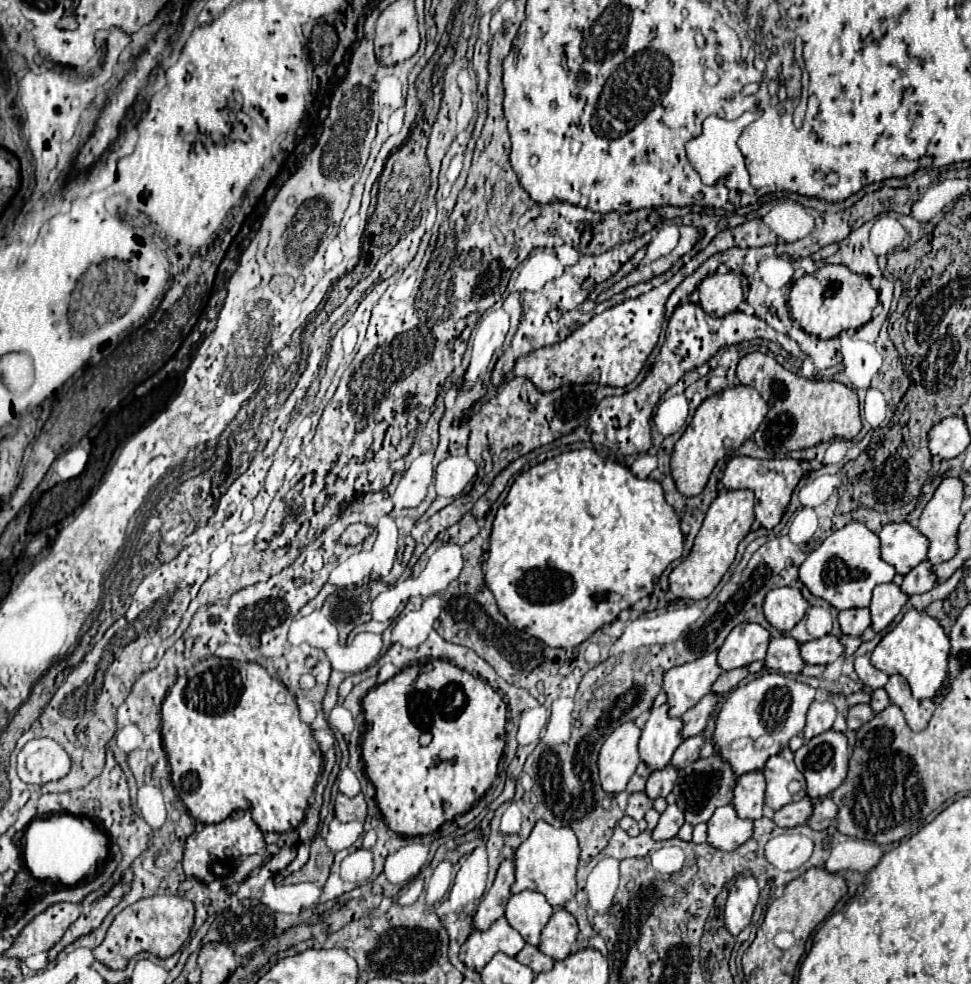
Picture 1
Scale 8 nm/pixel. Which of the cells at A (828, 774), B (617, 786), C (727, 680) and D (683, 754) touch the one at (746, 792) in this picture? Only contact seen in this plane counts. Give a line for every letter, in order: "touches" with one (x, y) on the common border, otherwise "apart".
A: apart
B: apart
C: apart
D: apart

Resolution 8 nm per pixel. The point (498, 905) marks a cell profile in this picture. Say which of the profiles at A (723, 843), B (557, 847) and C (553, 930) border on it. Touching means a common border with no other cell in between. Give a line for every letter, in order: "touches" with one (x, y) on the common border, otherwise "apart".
A: apart
B: touches (514, 874)
C: apart

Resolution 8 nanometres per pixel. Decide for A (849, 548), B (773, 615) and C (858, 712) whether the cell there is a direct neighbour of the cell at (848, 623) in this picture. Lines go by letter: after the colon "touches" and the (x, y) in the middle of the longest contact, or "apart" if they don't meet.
A: touches (855, 607)
B: apart
C: apart

